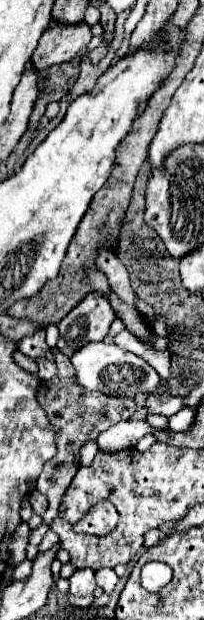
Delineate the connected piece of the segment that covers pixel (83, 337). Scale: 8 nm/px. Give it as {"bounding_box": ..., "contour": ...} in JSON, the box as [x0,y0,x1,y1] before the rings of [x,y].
{"bounding_box":[58,291,116,357],"contour":[[[92,291],[88,293],[60,323],[60,339],[58,349],[72,357],[80,347],[88,345],[90,341],[102,341],[108,335],[108,329],[116,313],[106,295]]]}

